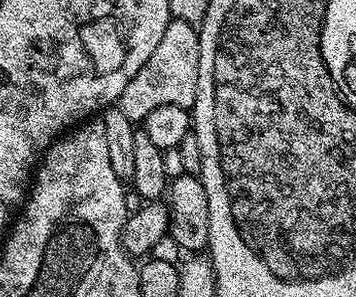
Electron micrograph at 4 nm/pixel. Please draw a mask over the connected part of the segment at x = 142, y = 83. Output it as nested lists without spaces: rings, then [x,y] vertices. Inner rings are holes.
[[[170,19],[167,30],[163,30],[163,38],[159,38],[159,46],[151,53],[151,58],[123,86],[123,94],[116,103],[116,108],[123,110],[127,118],[135,122],[143,122],[151,110],[158,106],[183,106],[192,109],[199,86],[199,50],[201,37],[198,29],[185,20]]]

